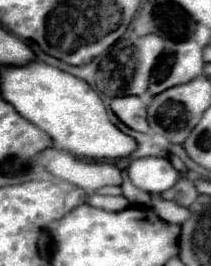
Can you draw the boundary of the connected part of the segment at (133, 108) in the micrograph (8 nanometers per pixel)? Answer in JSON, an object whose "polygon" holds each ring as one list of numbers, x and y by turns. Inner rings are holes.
{"polygon":[[121,96,111,100,111,110,117,118,137,132,147,132,147,106,139,96]]}

